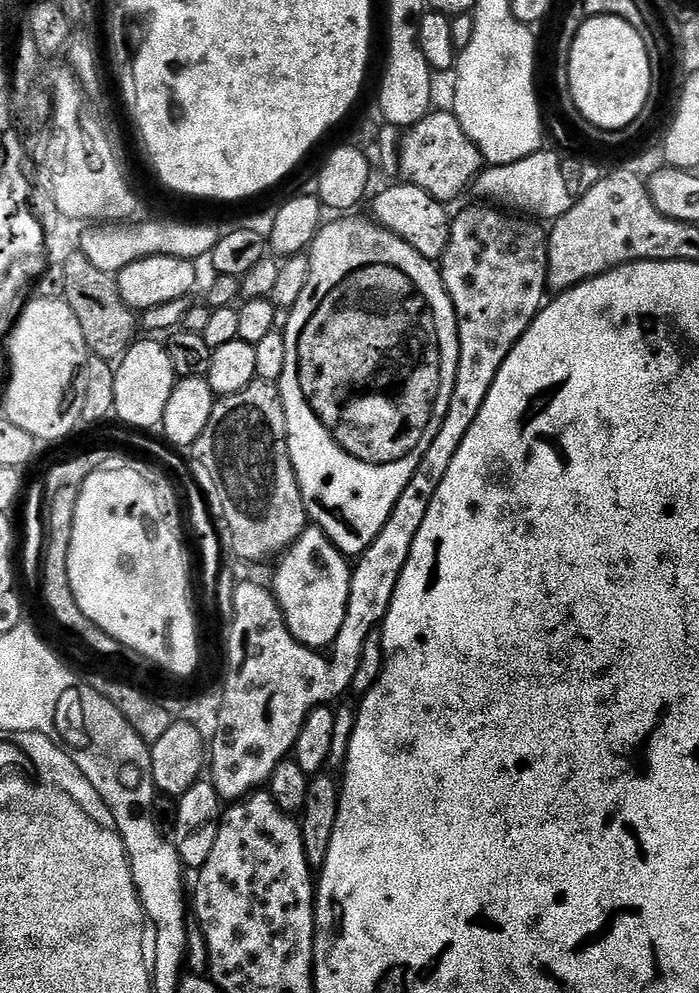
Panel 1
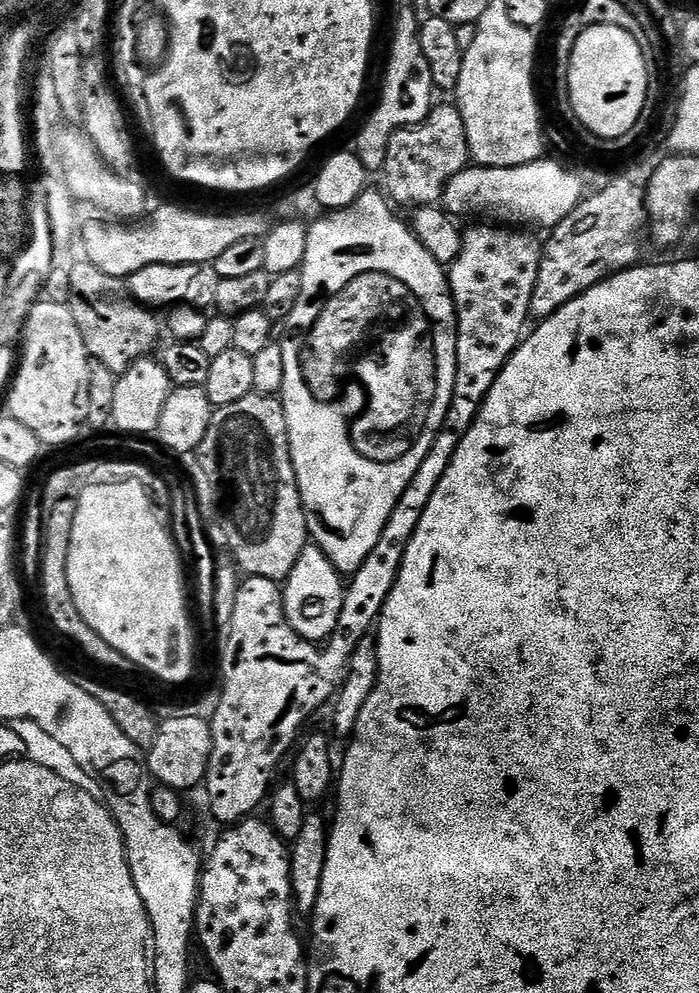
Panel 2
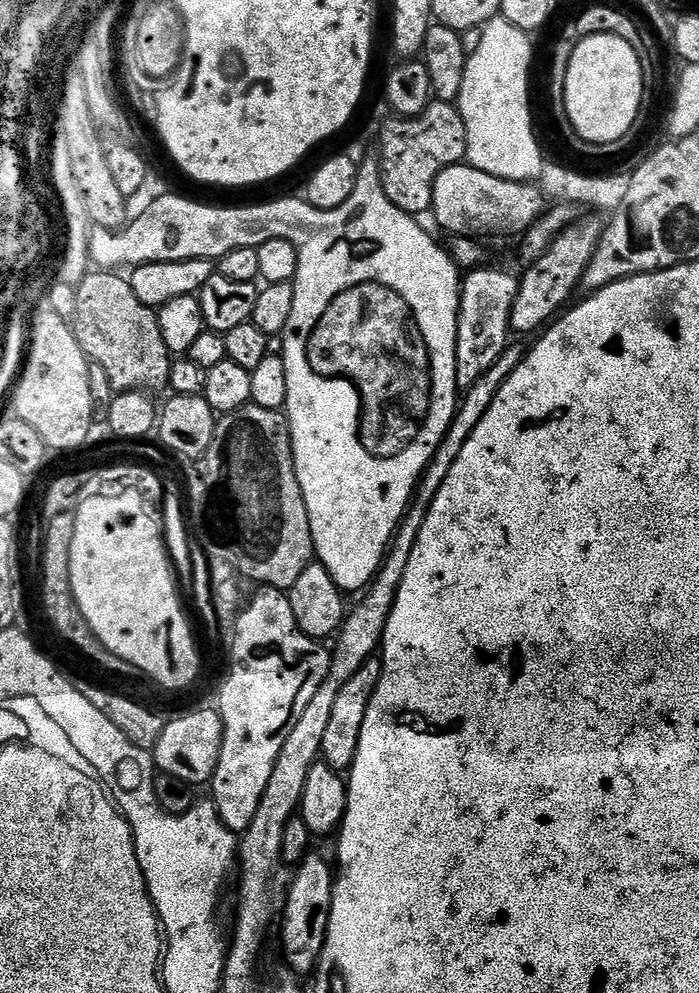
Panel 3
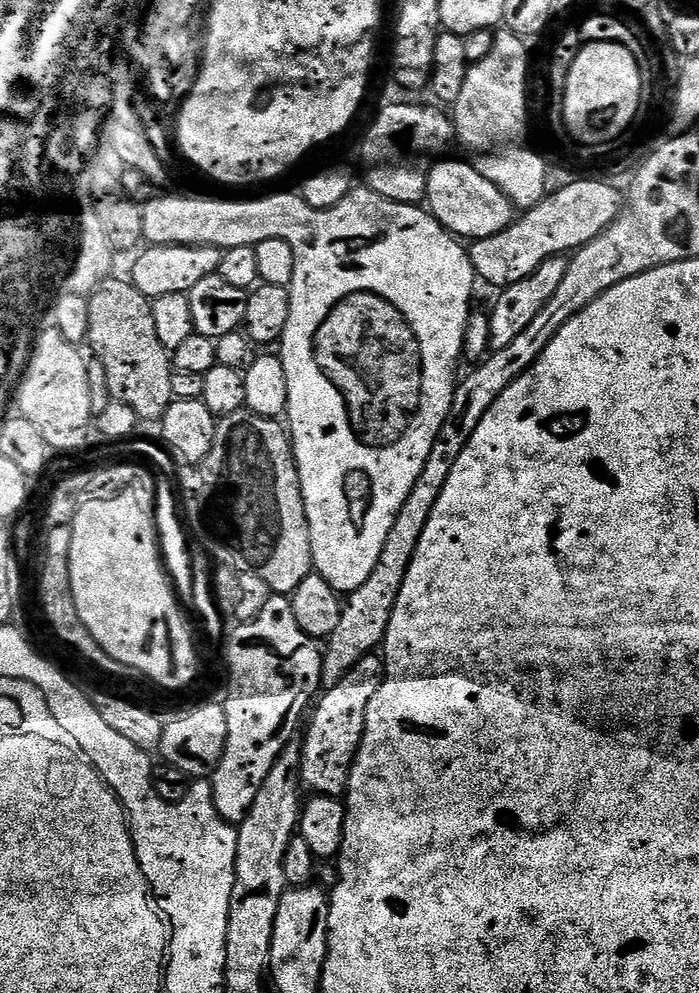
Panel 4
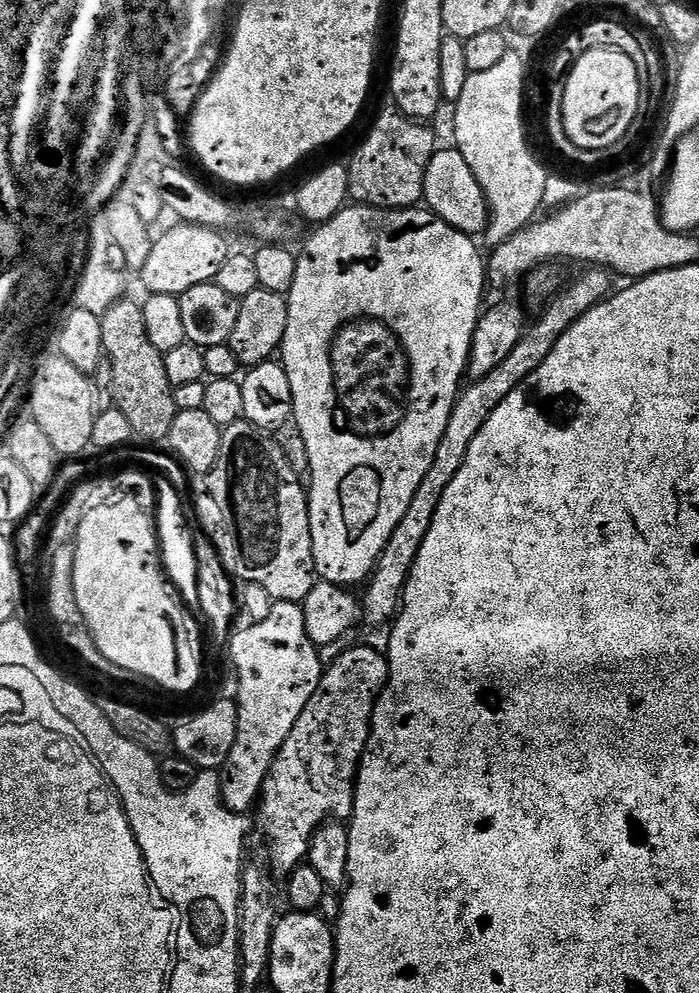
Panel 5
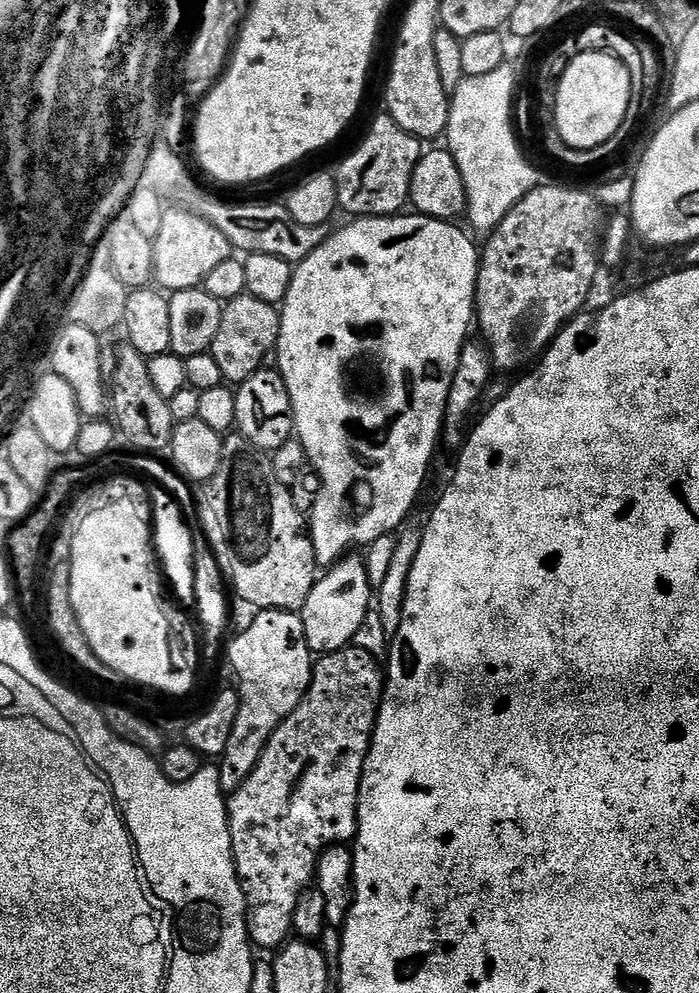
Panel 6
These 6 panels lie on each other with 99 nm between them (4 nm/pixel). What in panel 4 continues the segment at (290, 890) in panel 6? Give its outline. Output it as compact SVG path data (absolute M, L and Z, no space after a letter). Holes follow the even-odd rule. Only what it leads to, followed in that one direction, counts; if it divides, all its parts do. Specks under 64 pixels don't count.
M373 654L362 658L338 682L338 686L327 689L319 702L312 725L302 739L300 754L300 782L309 793L317 796L343 797L348 790L348 775L352 773L352 764L356 761L356 752L364 737L366 710L380 689L384 675L384 661Z

